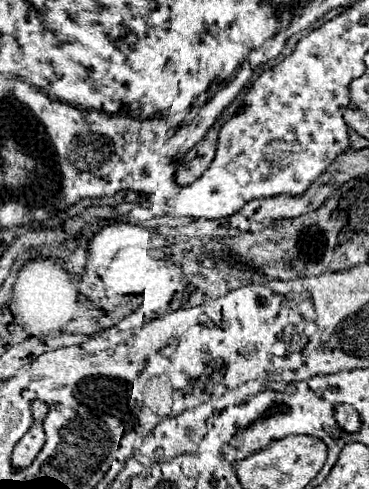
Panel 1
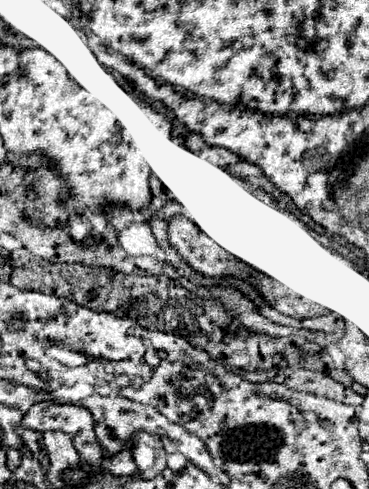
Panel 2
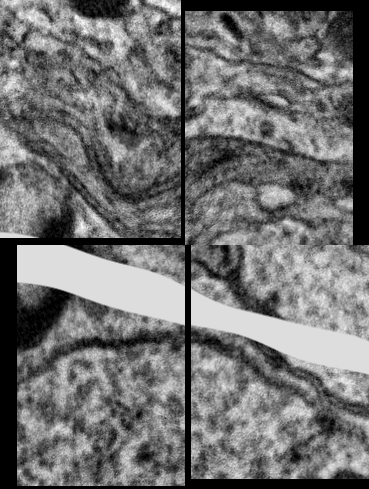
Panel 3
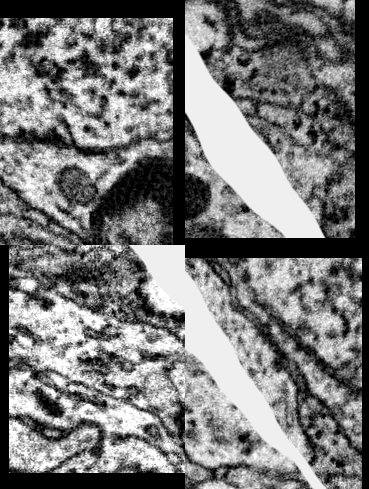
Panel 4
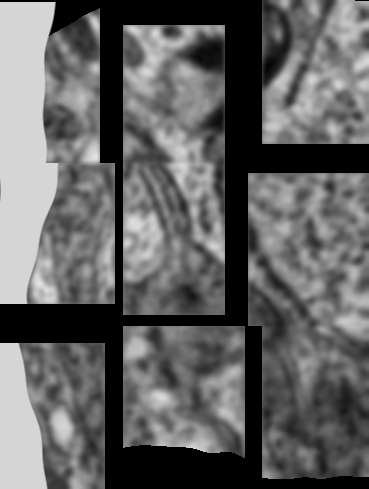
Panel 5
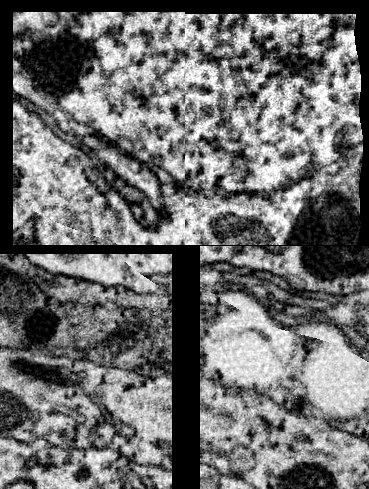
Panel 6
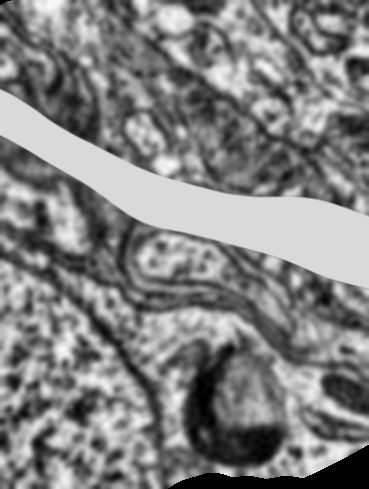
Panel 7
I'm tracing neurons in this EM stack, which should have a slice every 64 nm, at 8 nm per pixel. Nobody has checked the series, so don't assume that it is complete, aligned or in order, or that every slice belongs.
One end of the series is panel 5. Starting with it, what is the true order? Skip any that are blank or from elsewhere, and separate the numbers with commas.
5, 7, 2, 3, 4, 1, 6

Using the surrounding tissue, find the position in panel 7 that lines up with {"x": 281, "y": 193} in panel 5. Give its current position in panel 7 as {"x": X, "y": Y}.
{"x": 84, "y": 376}

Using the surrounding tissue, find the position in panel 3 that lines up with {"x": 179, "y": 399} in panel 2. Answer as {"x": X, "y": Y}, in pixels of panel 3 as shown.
{"x": 173, "y": 45}

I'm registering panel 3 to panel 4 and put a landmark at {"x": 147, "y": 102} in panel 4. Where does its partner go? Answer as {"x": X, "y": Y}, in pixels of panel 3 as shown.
{"x": 41, "y": 413}

